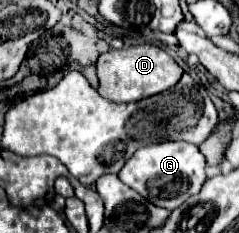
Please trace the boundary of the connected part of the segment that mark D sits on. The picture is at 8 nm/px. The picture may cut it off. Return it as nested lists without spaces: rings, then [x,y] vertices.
[[[132,45],[124,49],[110,49],[96,61],[100,87],[98,93],[108,101],[140,101],[174,87],[182,77],[182,67],[158,45]]]

